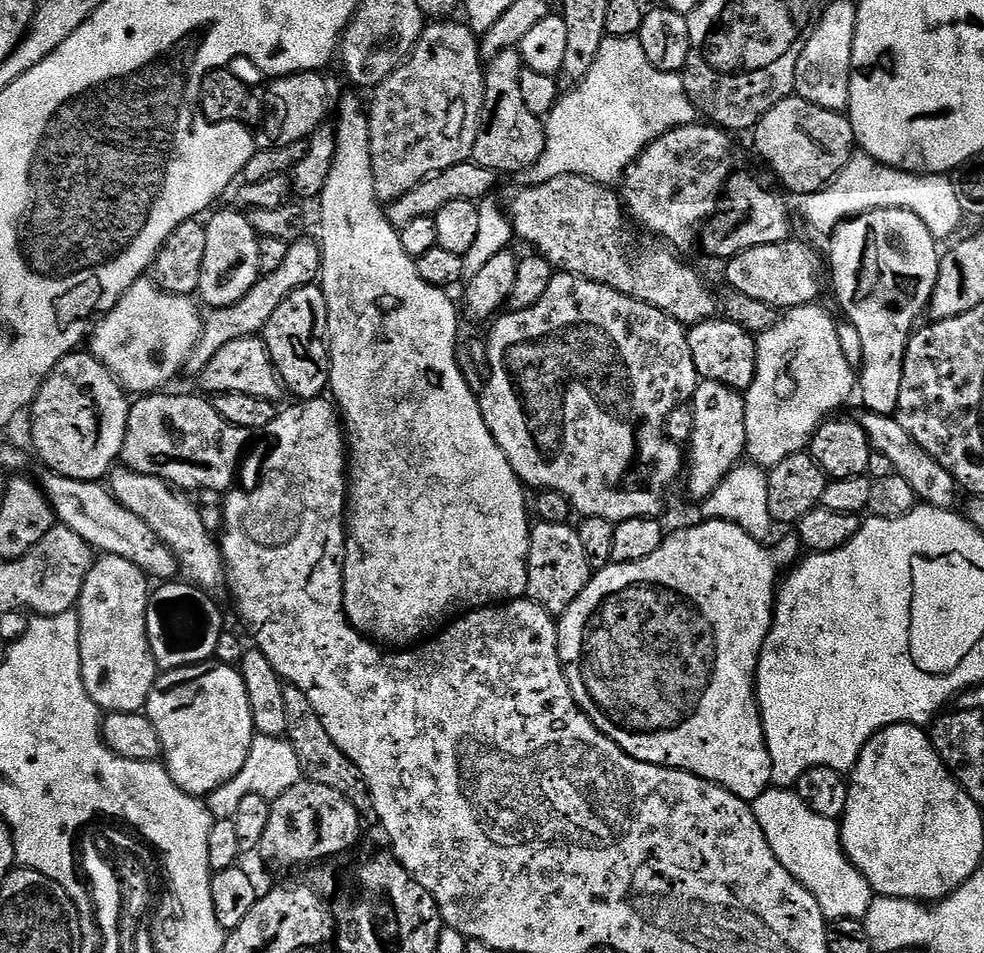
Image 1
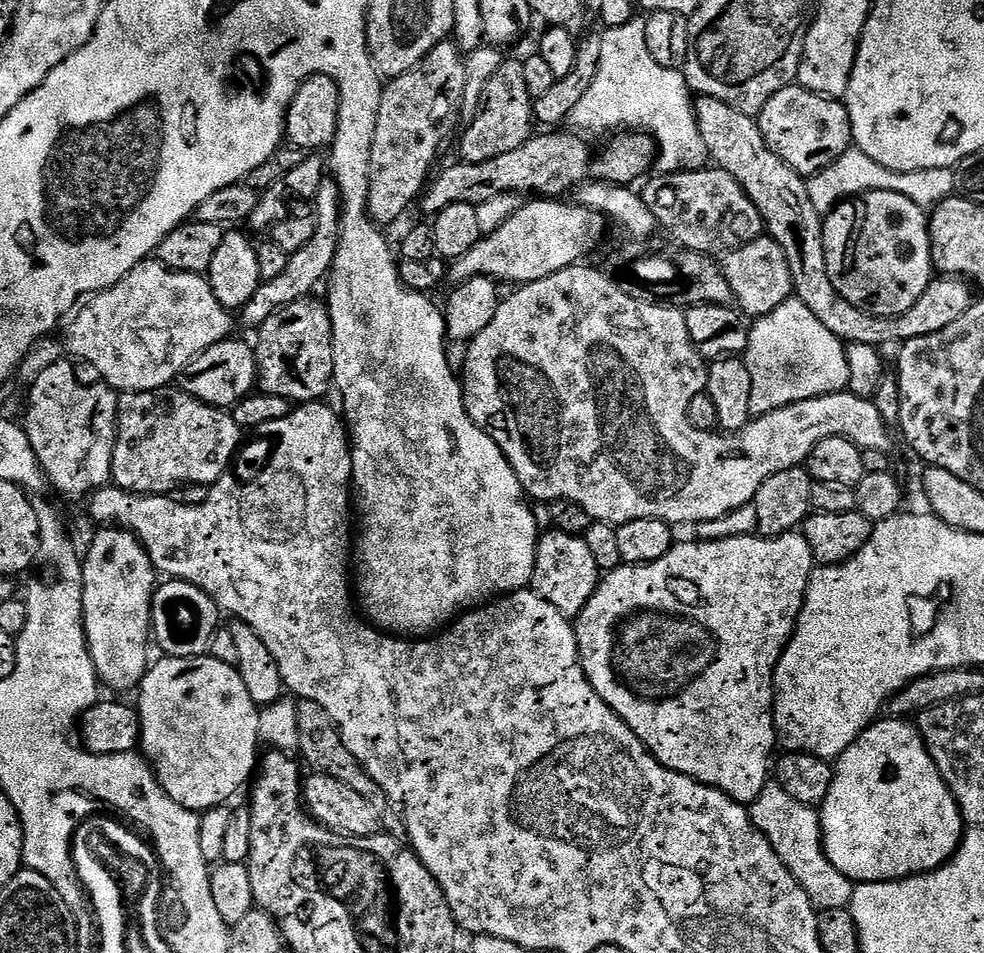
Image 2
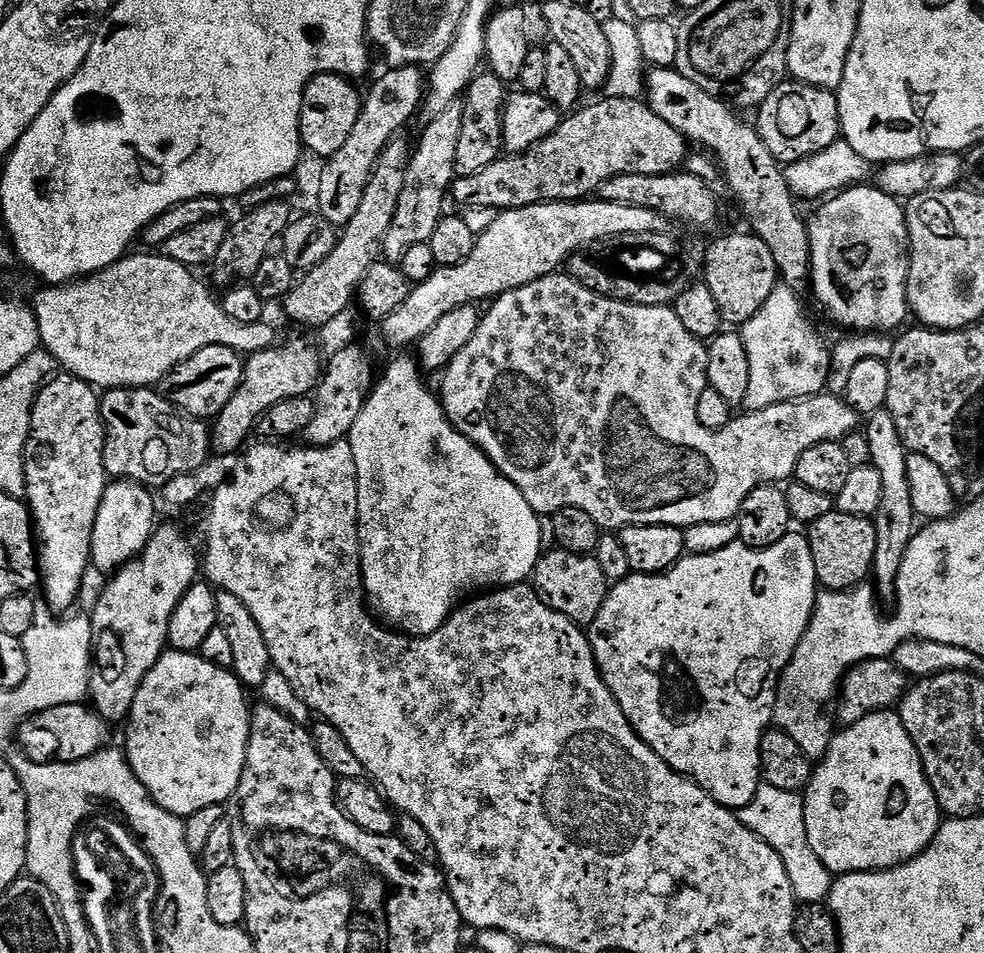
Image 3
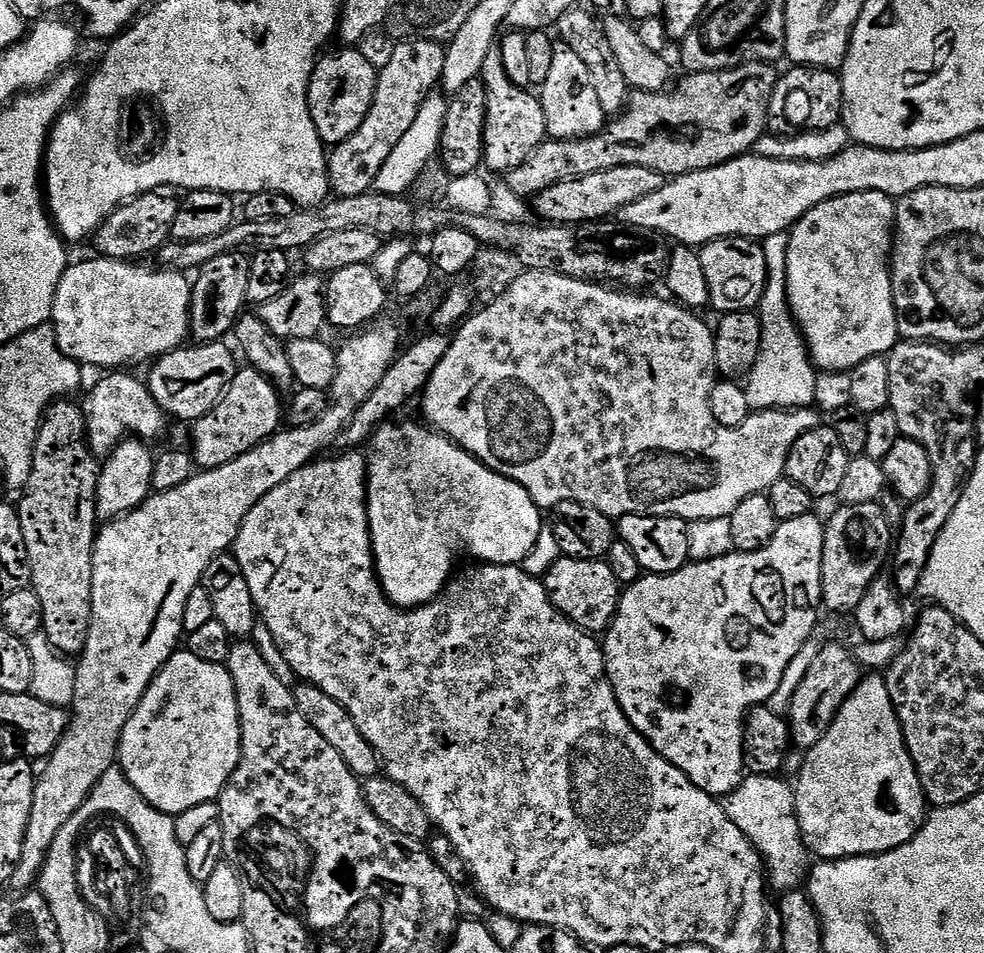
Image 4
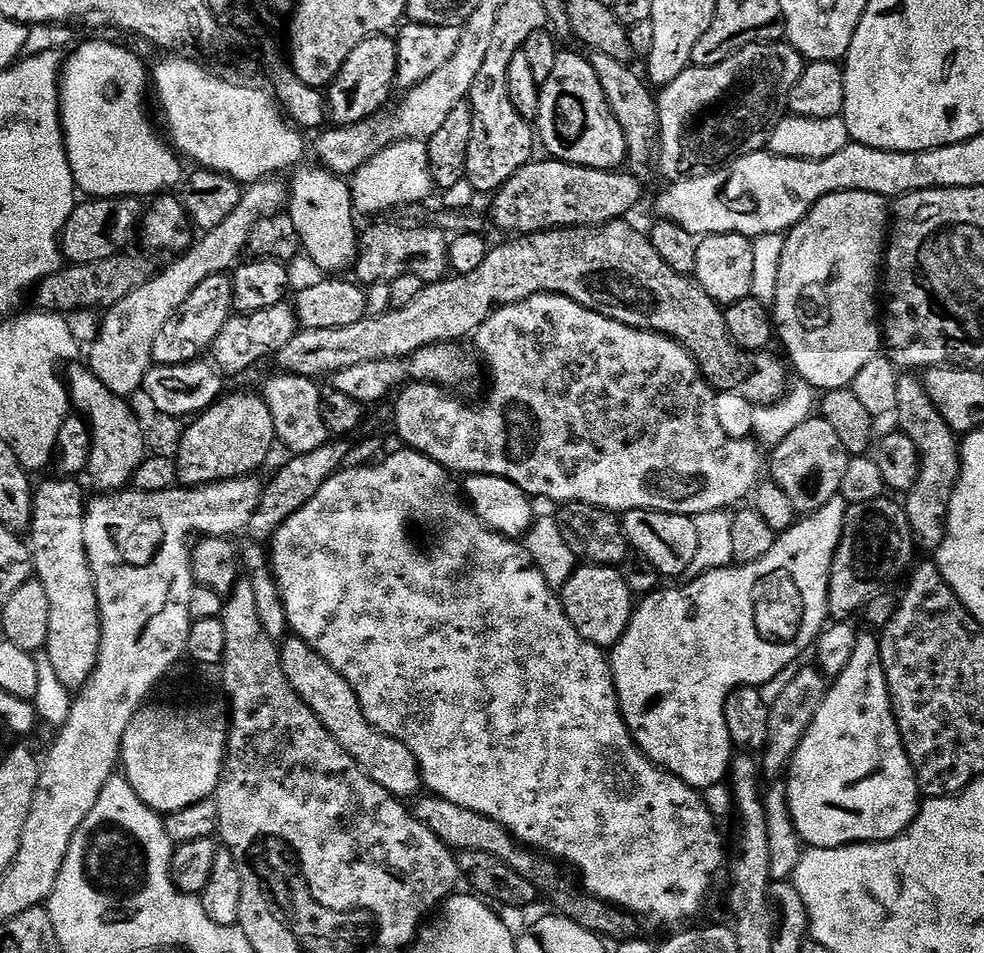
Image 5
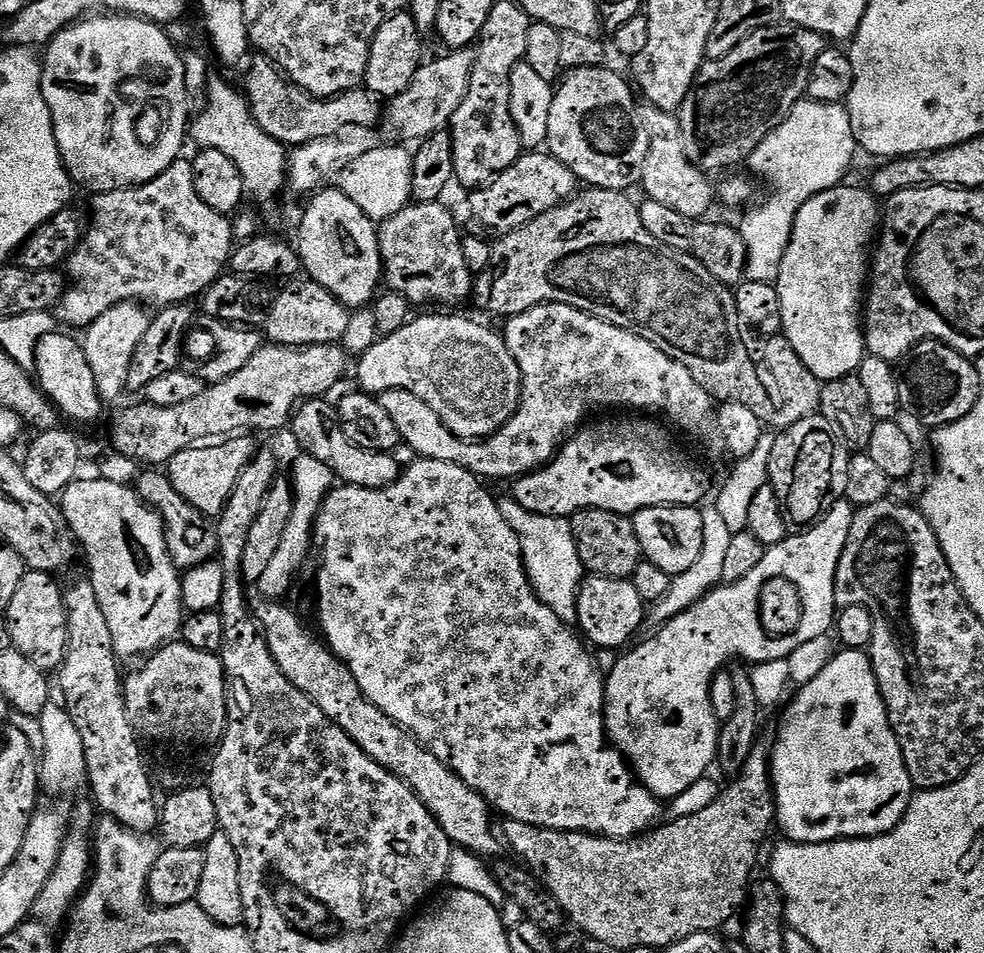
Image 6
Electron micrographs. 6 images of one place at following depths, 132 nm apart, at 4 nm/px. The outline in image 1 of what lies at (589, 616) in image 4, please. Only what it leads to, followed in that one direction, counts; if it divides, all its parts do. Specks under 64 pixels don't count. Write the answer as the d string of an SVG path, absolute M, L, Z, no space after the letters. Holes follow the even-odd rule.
M536 522L528 533L528 588L527 599L533 600L553 614L563 614L570 602L582 594L582 590L594 575L586 562L586 553L571 523L546 524Z

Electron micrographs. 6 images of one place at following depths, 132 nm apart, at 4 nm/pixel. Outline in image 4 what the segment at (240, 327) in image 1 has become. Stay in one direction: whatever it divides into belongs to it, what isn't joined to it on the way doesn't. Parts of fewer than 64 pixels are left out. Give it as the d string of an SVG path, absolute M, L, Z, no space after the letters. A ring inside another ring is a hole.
M404 38L401 41L389 54L384 68L382 64L379 69L370 114L366 114L362 126L354 130L352 137L335 145L327 157L328 187L336 196L354 198L375 189L378 170L386 166L386 158L394 154L394 146L398 146L406 130L414 126L414 118L418 118L422 102L433 95L435 88L432 87L441 83L444 75L445 45L439 40Z

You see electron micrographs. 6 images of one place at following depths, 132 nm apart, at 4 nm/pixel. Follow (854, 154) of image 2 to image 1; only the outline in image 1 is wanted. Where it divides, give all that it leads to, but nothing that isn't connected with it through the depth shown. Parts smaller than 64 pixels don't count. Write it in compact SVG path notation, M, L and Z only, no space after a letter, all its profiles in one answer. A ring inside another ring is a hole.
M867 154L853 155L849 164L831 183L817 192L805 195L802 202L805 222L824 237L853 216L883 208L901 208L910 210L910 214L918 214L918 218L926 222L926 230L930 230L930 234L940 242L944 242L947 236L955 237L960 220L965 219L964 211L958 206L958 194L954 194L954 186L947 175L902 172L899 168L879 164Z

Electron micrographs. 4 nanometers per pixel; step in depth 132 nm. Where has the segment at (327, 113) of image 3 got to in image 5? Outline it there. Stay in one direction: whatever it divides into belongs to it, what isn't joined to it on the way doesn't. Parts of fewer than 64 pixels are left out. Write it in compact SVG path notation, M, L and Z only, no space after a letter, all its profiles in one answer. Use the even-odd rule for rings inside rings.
M381 34L366 38L362 46L357 46L346 58L346 66L338 72L338 78L326 89L326 103L331 123L336 126L357 124L369 120L385 107L396 88L396 67L398 50L391 35Z

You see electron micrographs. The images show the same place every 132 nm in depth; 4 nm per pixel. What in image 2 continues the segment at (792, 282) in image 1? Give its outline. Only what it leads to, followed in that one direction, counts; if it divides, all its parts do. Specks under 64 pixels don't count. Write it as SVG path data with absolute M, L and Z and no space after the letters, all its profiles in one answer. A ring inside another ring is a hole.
M767 234L754 242L732 249L723 257L722 267L726 282L730 284L735 307L745 317L765 316L778 310L782 302L793 299L790 266L786 266L786 254L782 254L782 246L778 246L778 242L774 242Z

